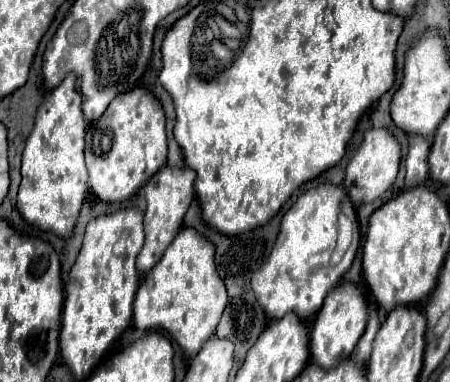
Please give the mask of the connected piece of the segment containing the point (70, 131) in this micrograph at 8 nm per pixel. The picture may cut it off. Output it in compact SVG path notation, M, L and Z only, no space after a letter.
M66 76L58 88L54 88L50 94L46 94L44 102L38 108L36 124L26 140L24 156L22 156L22 182L16 198L16 208L20 216L42 230L50 230L60 238L70 238L74 234L74 226L80 216L82 202L88 194L88 170L84 164L84 138L86 138L88 122L82 114L82 102L80 92L76 90L76 76Z

